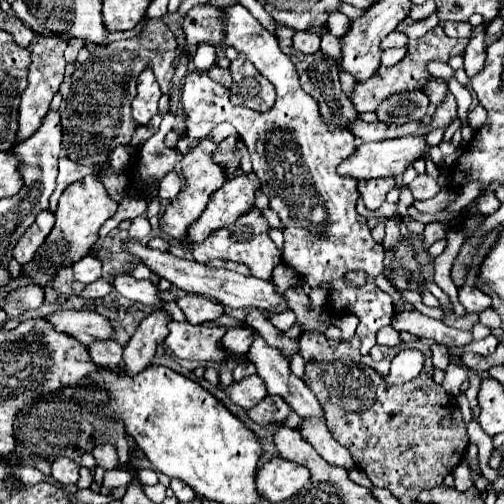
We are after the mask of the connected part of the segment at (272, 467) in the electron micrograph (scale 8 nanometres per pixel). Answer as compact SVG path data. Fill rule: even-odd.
M275 457L257 469L257 493L269 503L279 503L297 493L309 481L309 471L283 457Z

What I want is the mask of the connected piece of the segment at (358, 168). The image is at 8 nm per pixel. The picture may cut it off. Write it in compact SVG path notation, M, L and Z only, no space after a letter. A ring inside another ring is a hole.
M399 137L399 139L387 139L387 141L373 141L373 143L363 143L355 155L345 159L339 165L341 175L351 175L357 181L361 179L379 179L379 177L399 177L405 173L405 169L417 161L417 159L427 159L429 157L429 145L425 137Z

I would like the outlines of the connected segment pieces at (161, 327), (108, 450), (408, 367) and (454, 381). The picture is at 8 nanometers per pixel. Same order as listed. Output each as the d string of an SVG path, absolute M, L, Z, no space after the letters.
M155 309L151 315L147 315L129 343L123 349L123 361L127 373L139 373L151 365L151 359L157 351L157 345L165 341L169 329L167 323L171 321L171 315L163 309Z
M109 443L97 445L97 447L91 451L91 455L95 457L95 463L97 463L99 467L103 467L103 469L115 469L115 467L119 465L119 461L117 461L117 451L115 451L115 447L109 445Z
M405 347L391 359L391 371L383 379L391 385L407 383L419 375L419 371L423 369L423 363L425 363L425 357L421 351L413 347Z
M449 363L442 386L453 397L457 397L462 383L468 378L466 370L459 369L455 363Z

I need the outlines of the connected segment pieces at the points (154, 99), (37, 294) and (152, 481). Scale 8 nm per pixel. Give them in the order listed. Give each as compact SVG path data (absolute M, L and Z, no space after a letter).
M145 69L145 73L139 75L137 81L137 95L133 99L133 119L137 121L137 125L147 125L151 121L151 117L157 113L157 103L159 103L161 91L159 85L151 73L151 69Z
M27 285L23 289L13 289L11 293L7 293L7 297L3 299L1 309L9 317L19 317L29 309L41 307L41 303L43 303L43 287Z
M137 469L135 471L135 477L141 485L157 485L159 479L157 479L157 473L153 469Z

